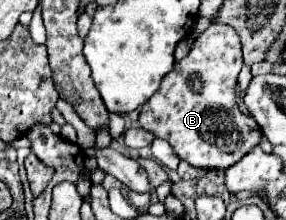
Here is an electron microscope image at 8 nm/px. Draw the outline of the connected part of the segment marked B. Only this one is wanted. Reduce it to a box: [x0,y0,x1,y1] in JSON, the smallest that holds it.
[140,24,260,170]

